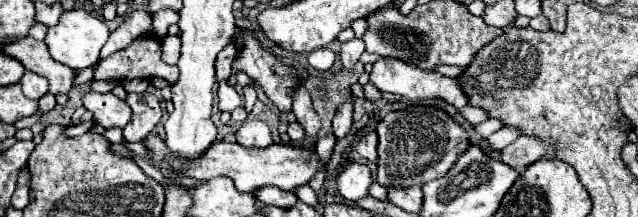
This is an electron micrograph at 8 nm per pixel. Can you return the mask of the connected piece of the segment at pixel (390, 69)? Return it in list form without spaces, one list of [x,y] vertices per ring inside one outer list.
[[[384,57],[384,59],[378,59],[372,67],[372,73],[370,73],[370,81],[380,89],[380,91],[388,91],[388,93],[396,93],[396,95],[402,95],[404,99],[412,101],[412,103],[422,103],[424,99],[430,99],[430,97],[440,97],[448,103],[452,103],[454,107],[462,109],[464,105],[468,105],[466,101],[466,95],[462,95],[462,85],[458,85],[456,79],[450,79],[450,77],[444,77],[436,71],[422,71],[422,69],[416,69],[416,67],[410,67],[402,61],[396,61],[396,59],[390,59],[390,57]]]

